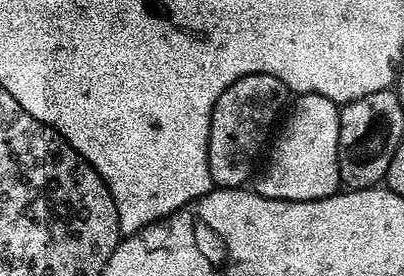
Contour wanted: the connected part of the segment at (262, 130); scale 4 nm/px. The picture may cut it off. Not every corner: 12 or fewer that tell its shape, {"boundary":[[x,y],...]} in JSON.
{"boundary":[[273,74],[237,78],[207,131],[215,188],[243,188],[288,104]]}

